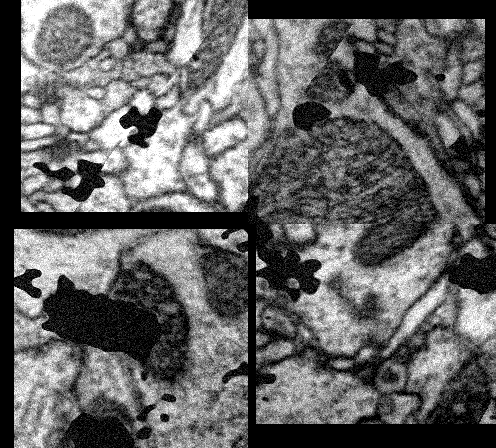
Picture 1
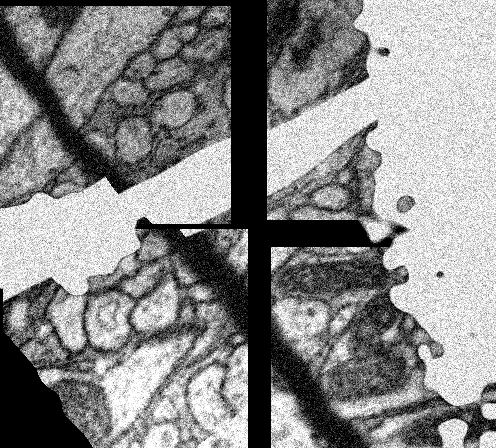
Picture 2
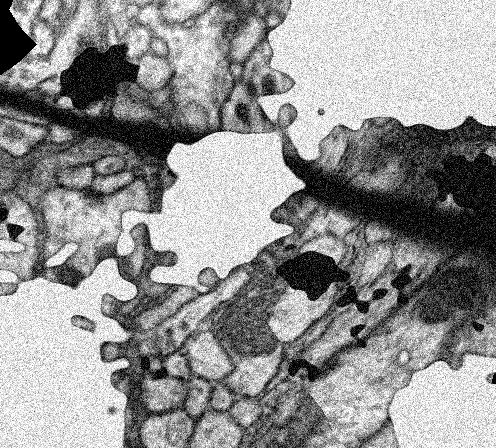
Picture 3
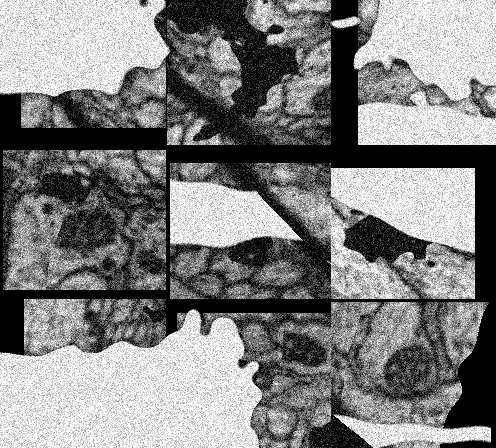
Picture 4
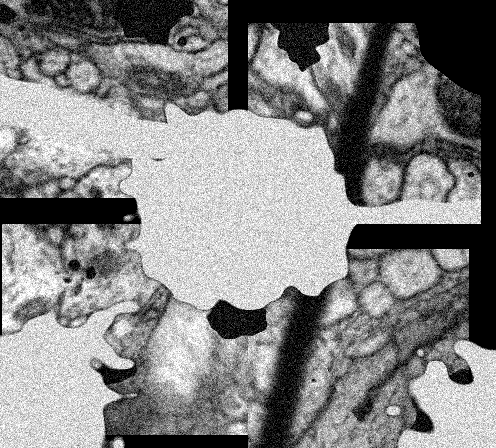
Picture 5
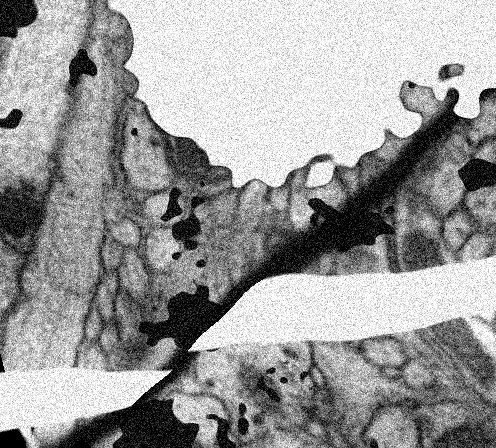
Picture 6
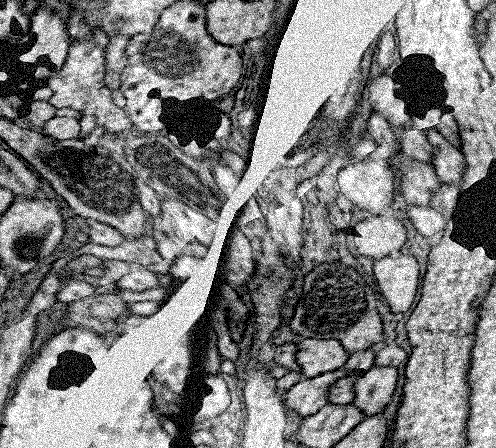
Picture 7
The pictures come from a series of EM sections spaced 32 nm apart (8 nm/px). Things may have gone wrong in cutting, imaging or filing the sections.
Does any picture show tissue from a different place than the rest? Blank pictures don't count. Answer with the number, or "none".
1

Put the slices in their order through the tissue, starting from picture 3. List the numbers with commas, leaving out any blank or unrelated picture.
3, 5, 6, 2, 4, 7

